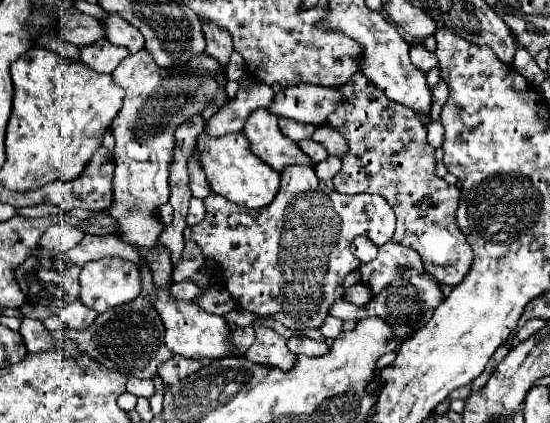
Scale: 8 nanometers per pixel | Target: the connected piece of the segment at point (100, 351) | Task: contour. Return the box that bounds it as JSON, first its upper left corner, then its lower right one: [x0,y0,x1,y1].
[62,264,172,378]

